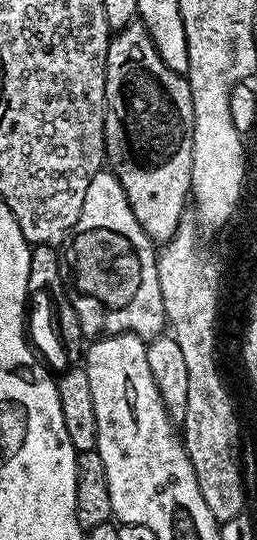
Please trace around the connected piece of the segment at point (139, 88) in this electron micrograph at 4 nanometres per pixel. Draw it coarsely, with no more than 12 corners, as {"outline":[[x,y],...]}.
{"outline":[[142,23],[112,34],[105,163],[162,245],[191,195],[193,101]]}

